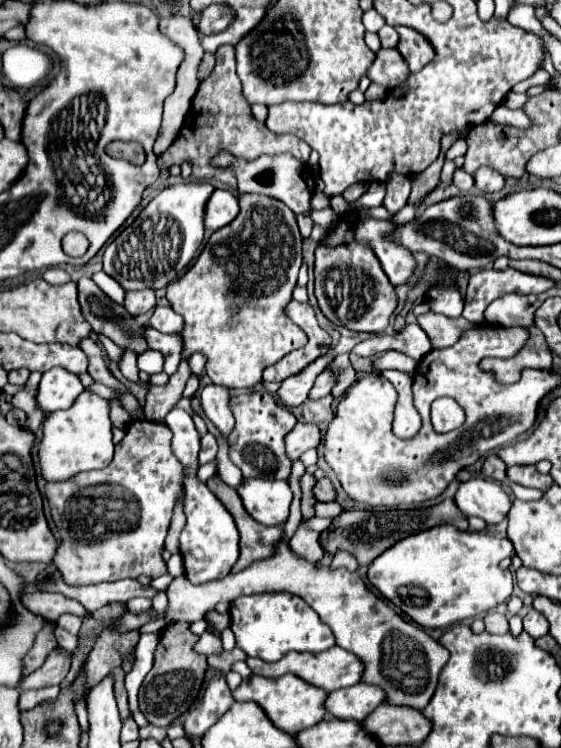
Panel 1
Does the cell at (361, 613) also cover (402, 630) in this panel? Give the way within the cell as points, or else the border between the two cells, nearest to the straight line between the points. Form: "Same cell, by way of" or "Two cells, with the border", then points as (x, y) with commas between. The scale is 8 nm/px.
Same cell, by way of (395, 623)

